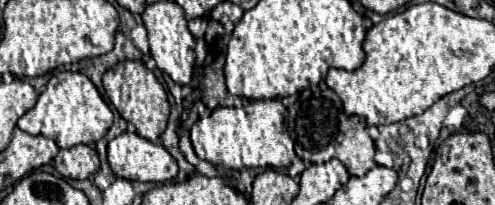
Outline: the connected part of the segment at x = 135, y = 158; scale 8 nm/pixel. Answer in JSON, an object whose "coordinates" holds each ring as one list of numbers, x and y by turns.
{"coordinates":[[129,130,109,142,107,160,109,160,111,172,117,178,125,178,131,182,169,182,177,176,177,162,161,144,153,144]]}

